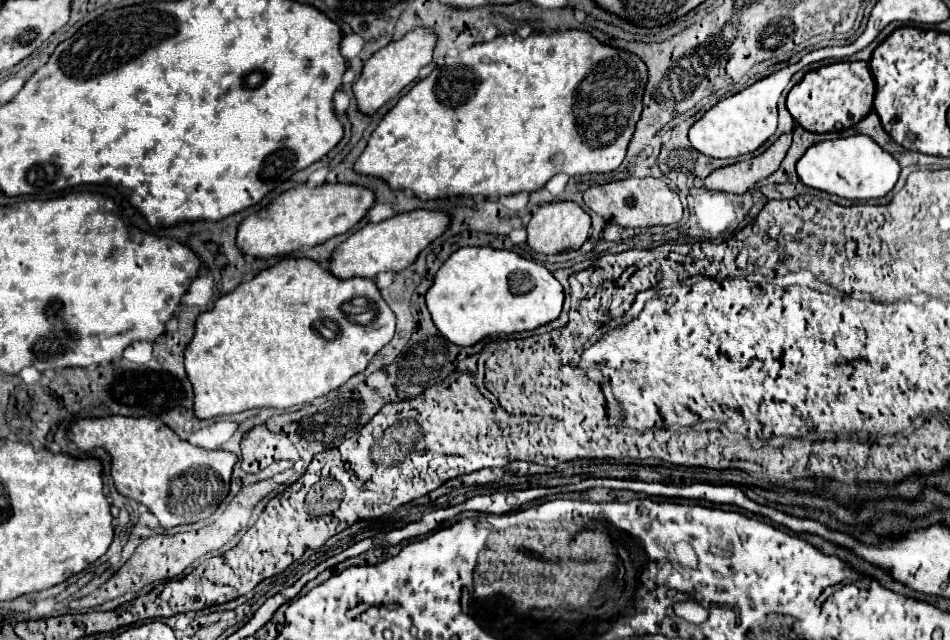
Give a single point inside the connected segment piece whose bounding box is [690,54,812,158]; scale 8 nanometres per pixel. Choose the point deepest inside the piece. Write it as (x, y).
(738, 125)

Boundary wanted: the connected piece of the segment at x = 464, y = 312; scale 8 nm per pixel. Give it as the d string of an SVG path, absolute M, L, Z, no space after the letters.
M490 246L456 250L434 276L426 306L436 328L458 346L474 346L490 334L536 330L562 312L564 290L548 268L510 250Z

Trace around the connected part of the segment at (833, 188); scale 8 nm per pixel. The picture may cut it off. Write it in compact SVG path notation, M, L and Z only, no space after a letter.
M858 134L850 138L824 140L810 146L806 154L798 160L796 172L806 186L812 186L816 190L848 200L872 200L886 196L894 188L900 174L900 164L874 140Z

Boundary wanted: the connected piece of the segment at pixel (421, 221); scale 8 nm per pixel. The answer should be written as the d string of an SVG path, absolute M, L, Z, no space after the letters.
M436 210L402 212L378 224L366 224L334 250L330 272L338 278L376 278L378 272L400 272L408 268L432 240L442 236L448 226L450 216Z

